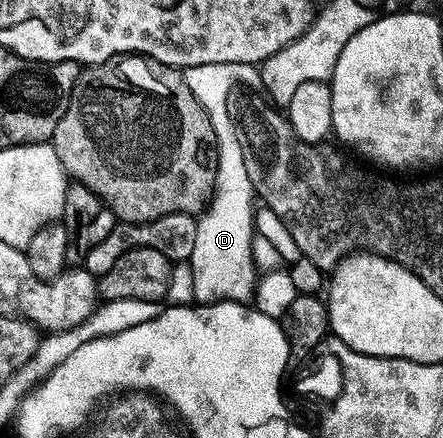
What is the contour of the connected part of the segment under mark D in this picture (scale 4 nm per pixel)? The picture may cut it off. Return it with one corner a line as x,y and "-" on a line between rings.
209,63
208,65
192,65
182,71
184,81
188,89
200,101
200,105
210,114
214,129
214,142
218,149
218,170
214,180
214,197
206,210
201,212
196,229
196,246
192,249
189,262
192,269
194,284
194,298
199,304
204,303
244,303
249,304
254,297
254,290
258,288
260,272
254,266
254,254
250,248
254,244
256,228
254,228
254,203
256,204
256,192
252,181
248,177
248,169
244,169
244,153
238,140
238,134
234,123
228,114
226,98
236,86
234,79
235,64

